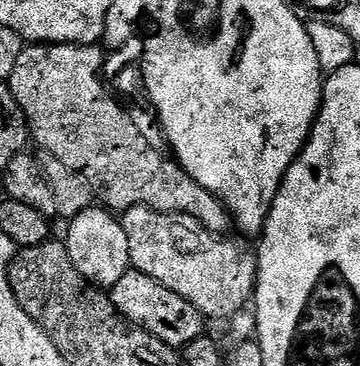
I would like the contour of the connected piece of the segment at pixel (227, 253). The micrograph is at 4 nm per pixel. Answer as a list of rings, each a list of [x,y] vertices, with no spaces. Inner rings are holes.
[[[144,206],[123,211],[122,223],[129,240],[131,265],[146,276],[158,280],[158,284],[170,288],[170,292],[178,292],[182,300],[190,300],[190,304],[194,304],[194,308],[198,308],[205,319],[232,318],[247,302],[249,305],[253,301],[256,293],[257,255],[224,238],[228,236],[207,230],[198,224],[198,220],[185,214],[160,214],[157,210],[147,210]]]

